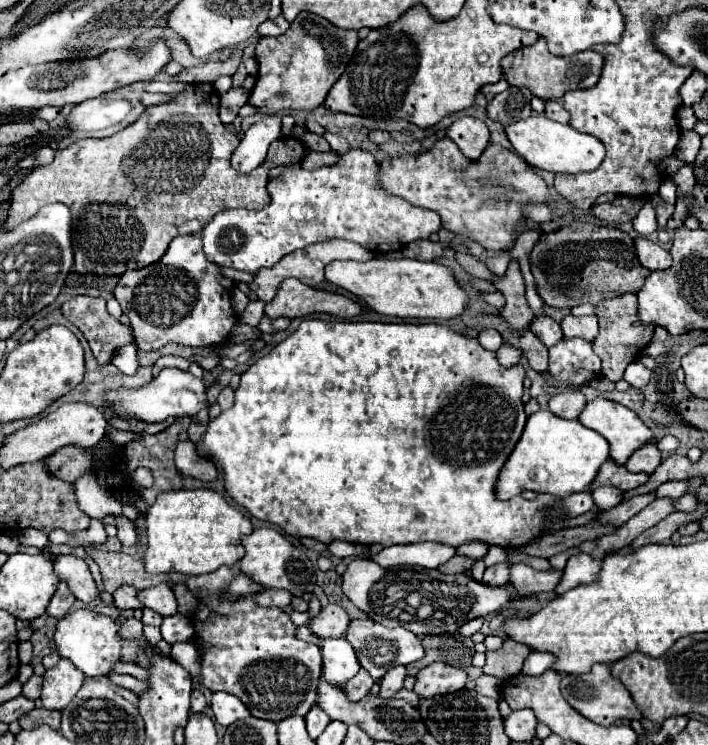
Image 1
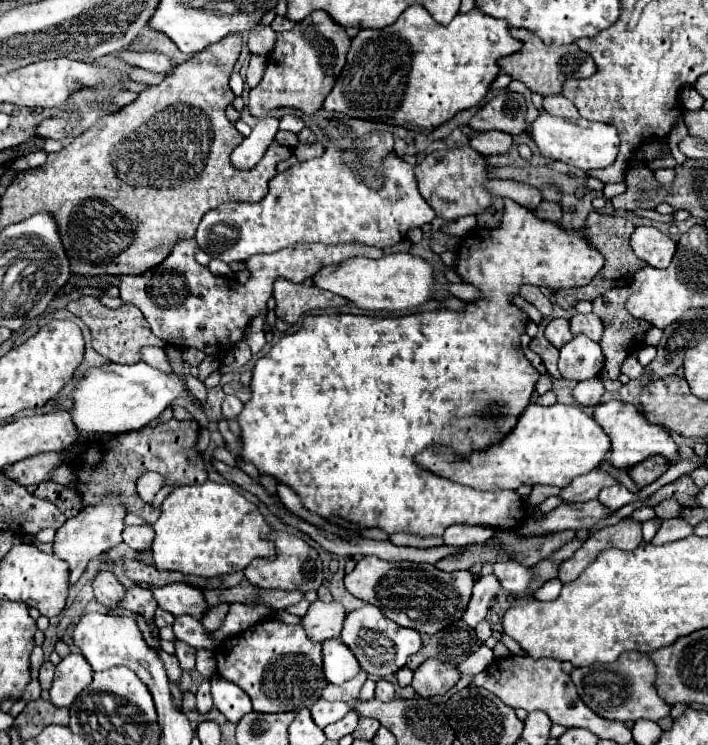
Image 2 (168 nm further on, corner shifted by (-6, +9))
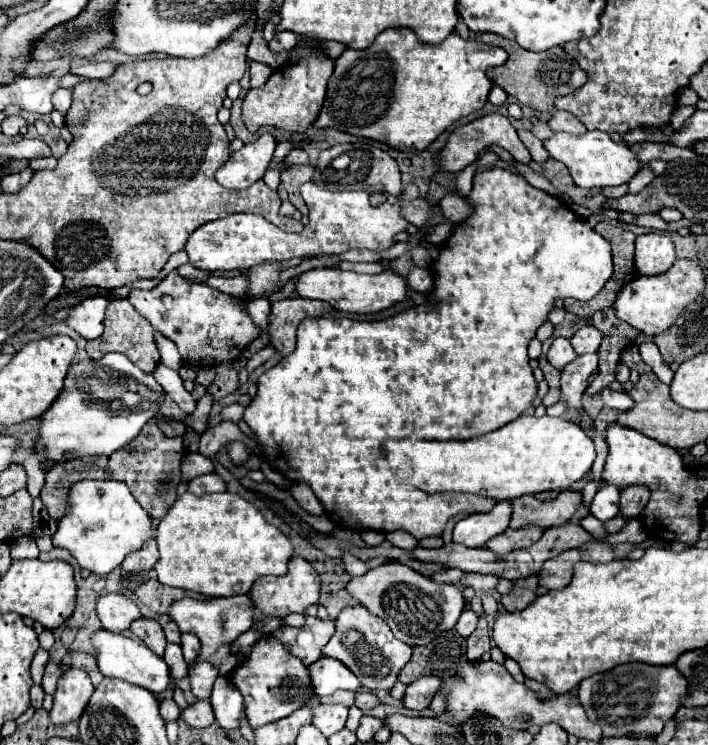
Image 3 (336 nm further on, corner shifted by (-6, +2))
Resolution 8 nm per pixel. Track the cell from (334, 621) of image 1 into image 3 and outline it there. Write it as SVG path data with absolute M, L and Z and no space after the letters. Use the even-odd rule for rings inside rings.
M305 617L303 627L297 629L283 625L273 633L273 637L281 639L281 643L285 643L285 647L305 665L311 665L321 657L321 651L329 643L333 633L335 633L333 619L323 621L319 617Z

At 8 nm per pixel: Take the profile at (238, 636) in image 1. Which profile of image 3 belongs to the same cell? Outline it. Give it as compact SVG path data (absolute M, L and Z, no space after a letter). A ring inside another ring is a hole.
M263 637L253 645L249 657L231 671L231 683L241 691L245 699L247 719L253 729L279 721L291 715L293 711L301 709L303 705L307 705L293 701L309 701L313 697L309 667L305 667L301 659L291 655L287 647L273 637Z

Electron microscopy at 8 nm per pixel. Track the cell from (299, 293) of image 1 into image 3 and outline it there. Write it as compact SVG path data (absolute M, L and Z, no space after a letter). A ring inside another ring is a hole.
M303 297L275 301L271 305L271 315L269 315L271 345L277 351L281 351L283 355L289 355L293 351L297 325L305 317L323 317L331 309L333 307L325 301L311 301L311 299L303 299Z

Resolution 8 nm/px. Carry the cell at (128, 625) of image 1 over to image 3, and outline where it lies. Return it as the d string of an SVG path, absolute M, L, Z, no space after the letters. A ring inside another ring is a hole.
M169 699L169 701L163 701L163 703L159 705L159 709L161 709L161 715L163 715L163 719L165 719L165 721L179 719L179 715L181 715L181 709L177 707L177 703L175 703L173 699Z

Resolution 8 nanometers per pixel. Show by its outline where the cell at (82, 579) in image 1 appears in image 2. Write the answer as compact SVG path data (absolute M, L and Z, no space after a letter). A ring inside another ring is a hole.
M99 572L93 580L93 590L95 590L95 600L103 604L109 610L115 610L117 604L121 602L121 596L125 596L125 586L115 578L113 572Z

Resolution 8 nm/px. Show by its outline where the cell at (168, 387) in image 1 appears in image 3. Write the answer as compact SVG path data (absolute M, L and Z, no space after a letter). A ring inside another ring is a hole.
M117 353L105 355L105 359L99 359L99 361L89 359L89 361L73 365L67 373L63 391L59 393L59 397L53 401L53 405L47 409L47 413L41 419L41 433L39 433L39 441L35 449L41 451L47 459L59 463L59 461L67 461L67 459L83 457L83 455L111 455L113 451L129 445L141 433L143 425L156 416L156 412L151 409L113 411L103 401L93 401L91 385L99 369L117 371L119 375L135 379L137 383L149 387L151 391L163 391L151 373L141 371L137 365L133 365L129 359Z

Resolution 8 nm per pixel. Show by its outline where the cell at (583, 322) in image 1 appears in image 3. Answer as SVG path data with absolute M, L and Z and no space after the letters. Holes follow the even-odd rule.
M583 325L581 329L577 329L577 333L571 337L571 345L575 349L577 355L583 353L597 353L599 345L603 341L603 333L593 327L593 325Z

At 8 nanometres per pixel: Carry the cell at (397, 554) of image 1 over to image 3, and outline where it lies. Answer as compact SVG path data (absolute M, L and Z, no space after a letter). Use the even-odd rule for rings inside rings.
M497 501L493 511L473 513L457 521L453 529L453 543L461 543L465 547L483 547L489 539L497 537L509 527L511 515L511 501Z

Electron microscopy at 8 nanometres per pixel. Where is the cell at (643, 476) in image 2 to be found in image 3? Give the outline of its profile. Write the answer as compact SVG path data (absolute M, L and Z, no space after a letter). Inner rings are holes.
M633 485L627 489L621 489L621 515L629 519L639 517L649 501L649 495L651 491L645 485Z

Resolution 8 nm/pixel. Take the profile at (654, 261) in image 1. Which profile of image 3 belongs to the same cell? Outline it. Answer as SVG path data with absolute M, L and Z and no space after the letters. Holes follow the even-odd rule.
M665 233L639 235L635 241L635 267L641 275L659 275L675 261L673 241Z

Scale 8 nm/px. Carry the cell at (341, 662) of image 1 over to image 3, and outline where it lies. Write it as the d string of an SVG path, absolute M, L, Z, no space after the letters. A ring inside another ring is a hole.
M321 657L309 665L313 687L317 695L331 695L339 689L357 689L361 683L343 663L331 657Z

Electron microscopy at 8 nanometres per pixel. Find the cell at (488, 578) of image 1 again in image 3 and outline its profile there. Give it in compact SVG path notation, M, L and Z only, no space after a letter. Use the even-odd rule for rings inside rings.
M467 607L467 609L461 613L455 629L457 629L463 637L469 637L469 635L475 631L475 627L477 627L477 619L479 619L479 615Z

